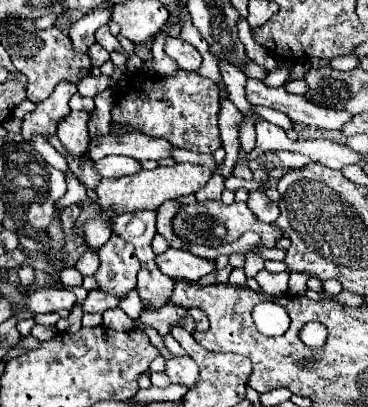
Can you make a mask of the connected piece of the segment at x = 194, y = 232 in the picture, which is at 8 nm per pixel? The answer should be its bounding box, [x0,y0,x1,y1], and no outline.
[172,201,282,249]

